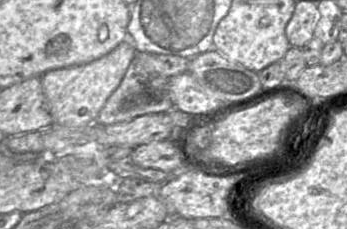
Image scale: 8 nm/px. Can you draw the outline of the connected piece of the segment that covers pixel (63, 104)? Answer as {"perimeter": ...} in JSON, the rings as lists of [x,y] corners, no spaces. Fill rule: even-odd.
{"perimeter":[[[127,33],[127,40],[122,41],[115,49],[99,59],[90,63],[50,70],[44,73],[41,76],[41,85],[53,123],[69,128],[85,127],[95,123],[107,99],[120,85],[136,52],[128,41]]]}

